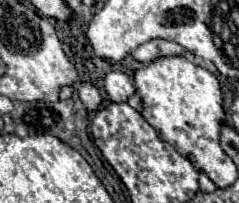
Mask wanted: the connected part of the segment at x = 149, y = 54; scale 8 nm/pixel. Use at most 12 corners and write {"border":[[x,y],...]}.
{"border":[[151,39],[131,51],[141,63],[157,57],[185,55],[167,39]]}

